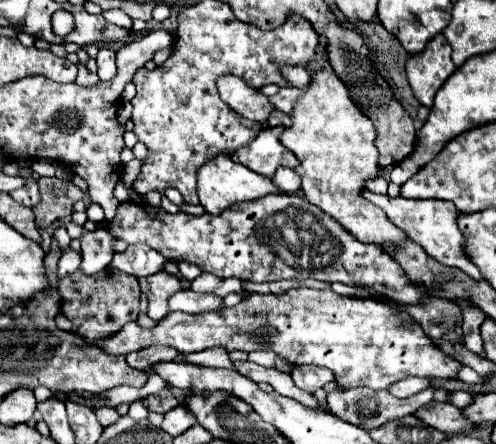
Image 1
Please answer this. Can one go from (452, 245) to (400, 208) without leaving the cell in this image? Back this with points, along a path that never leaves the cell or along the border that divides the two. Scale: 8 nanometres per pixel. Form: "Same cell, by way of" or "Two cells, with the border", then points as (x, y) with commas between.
Same cell, by way of (453, 243), (437, 229), (429, 216)

